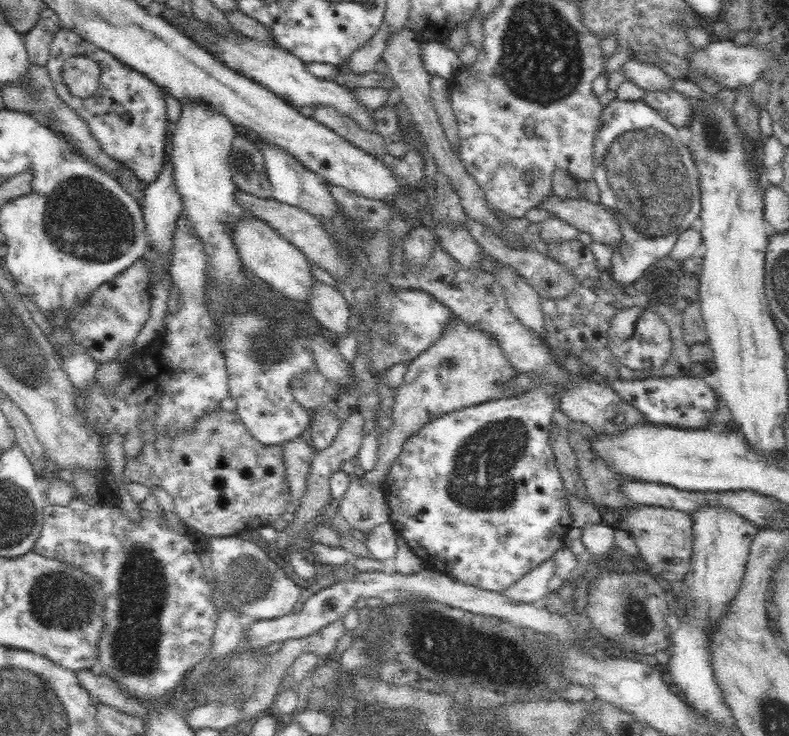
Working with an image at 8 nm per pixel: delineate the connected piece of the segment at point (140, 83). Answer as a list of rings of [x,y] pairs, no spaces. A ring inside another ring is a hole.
[[[61,28],[54,37],[46,67],[54,81],[56,91],[64,104],[71,106],[88,123],[92,135],[99,140],[103,150],[133,170],[146,183],[156,180],[163,165],[164,142],[168,134],[164,93],[152,79],[140,71],[122,63],[112,53],[84,40],[70,29]],[[74,55],[84,55],[95,60],[101,68],[98,90],[90,98],[74,96],[64,84],[62,68],[64,61]]]

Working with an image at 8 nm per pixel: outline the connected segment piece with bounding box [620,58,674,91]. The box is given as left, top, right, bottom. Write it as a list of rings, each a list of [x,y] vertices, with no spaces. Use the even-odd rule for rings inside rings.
[[[628,58],[624,62],[620,71],[626,80],[633,82],[646,91],[667,91],[671,89],[671,80],[674,79],[657,66],[640,64],[640,62],[636,62],[632,58]]]

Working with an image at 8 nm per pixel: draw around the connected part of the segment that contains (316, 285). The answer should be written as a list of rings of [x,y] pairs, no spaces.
[[[315,279],[306,301],[318,322],[327,330],[336,332],[338,336],[348,332],[350,308],[338,288]]]

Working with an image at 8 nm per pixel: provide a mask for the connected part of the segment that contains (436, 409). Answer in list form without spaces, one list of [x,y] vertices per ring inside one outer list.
[[[454,316],[442,338],[409,362],[408,372],[395,390],[394,406],[390,412],[392,424],[379,434],[376,467],[364,473],[366,481],[382,491],[392,463],[402,452],[409,436],[444,414],[493,399],[517,397],[512,390],[505,388],[516,378],[513,363],[507,359],[494,335]]]

